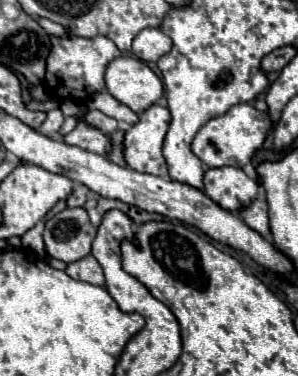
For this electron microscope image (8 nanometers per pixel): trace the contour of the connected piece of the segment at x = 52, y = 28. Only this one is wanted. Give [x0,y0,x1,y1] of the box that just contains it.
[36,18,66,36]

